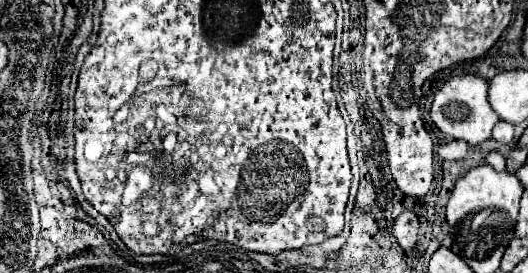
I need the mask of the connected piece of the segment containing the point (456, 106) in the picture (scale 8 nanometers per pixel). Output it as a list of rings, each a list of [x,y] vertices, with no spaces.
[[[457,75],[449,79],[437,93],[431,105],[431,121],[453,139],[463,139],[469,145],[479,145],[491,139],[491,131],[499,119],[499,115],[487,103],[489,83],[477,75]]]

